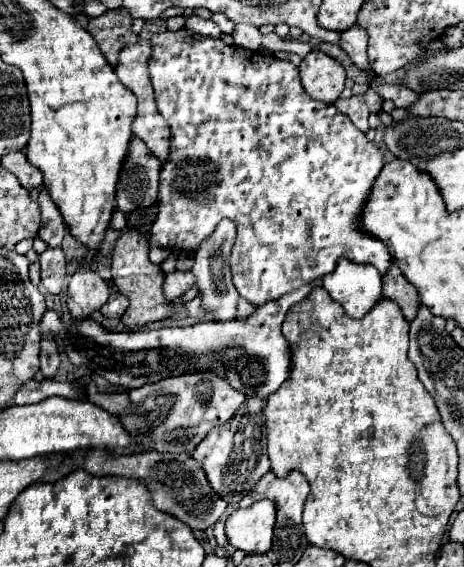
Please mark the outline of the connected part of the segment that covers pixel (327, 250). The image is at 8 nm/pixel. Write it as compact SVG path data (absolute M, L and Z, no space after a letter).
M186 29L154 33L150 43L152 43L152 55L148 59L148 73L150 73L152 85L154 85L154 97L156 97L158 111L168 121L170 133L172 133L170 155L164 161L162 171L160 171L158 215L156 215L156 221L152 223L152 229L150 229L150 247L194 253L214 233L216 225L222 219L234 221L236 227L238 227L238 235L236 235L236 241L234 241L234 247L232 247L232 253L230 253L232 279L234 279L238 293L246 301L250 301L252 305L264 305L264 303L278 299L280 295L290 293L290 291L294 291L294 289L298 289L306 283L322 279L326 273L330 273L336 267L338 257L346 257L354 263L374 265L380 273L386 273L388 265L392 263L388 247L380 239L376 239L374 235L368 235L360 227L364 205L370 197L374 181L380 175L380 169L384 167L384 153L380 151L380 147L376 143L368 141L366 135L354 127L354 123L350 121L348 115L340 113L334 105L320 103L320 101L312 99L310 95L306 95L306 91L300 83L298 67L290 61L282 61L282 59L276 59L272 55L264 55L260 51L230 47L220 39L202 37L202 35L190 33Z

